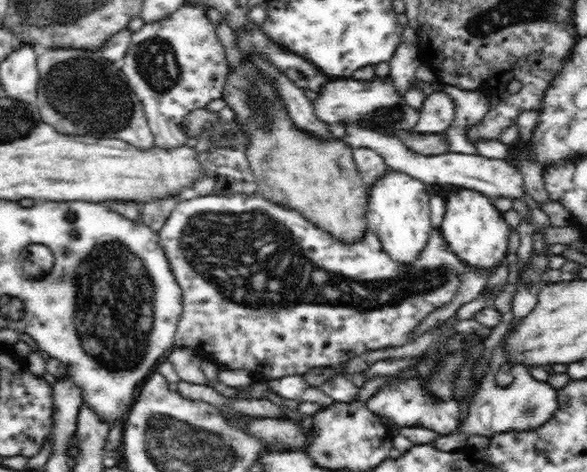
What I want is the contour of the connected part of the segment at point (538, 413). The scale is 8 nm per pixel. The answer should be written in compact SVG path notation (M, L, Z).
M508 333L499 342L499 345L492 351L492 356L485 375L480 379L478 389L474 392L470 405L468 406L467 418L461 423L460 428L452 435L439 435L431 443L437 450L443 452L455 452L466 446L469 436L495 436L499 432L509 430L533 430L541 428L547 420L551 420L559 408L559 395L557 389L551 387L548 382L535 379L522 364L511 368L510 378L513 382L501 387L497 382L496 374L500 367L507 362L508 352L505 346L505 339Z

